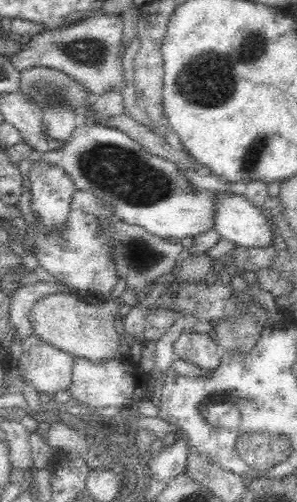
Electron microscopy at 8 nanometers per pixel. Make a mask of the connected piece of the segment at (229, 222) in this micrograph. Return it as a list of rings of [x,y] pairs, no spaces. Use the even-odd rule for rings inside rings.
[[[228,192],[220,196],[224,196],[224,199],[216,210],[217,224],[214,228],[219,235],[245,248],[273,247],[273,238],[280,231],[271,226],[275,223],[260,208],[255,208],[244,195]]]

